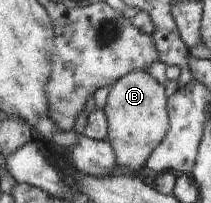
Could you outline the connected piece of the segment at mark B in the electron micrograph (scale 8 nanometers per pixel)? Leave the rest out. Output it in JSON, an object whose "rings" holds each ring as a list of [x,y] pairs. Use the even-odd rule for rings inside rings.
{"rings":[[[147,70],[129,72],[111,86],[103,111],[108,124],[107,141],[114,150],[116,165],[132,171],[144,167],[169,127],[164,86]]]}

